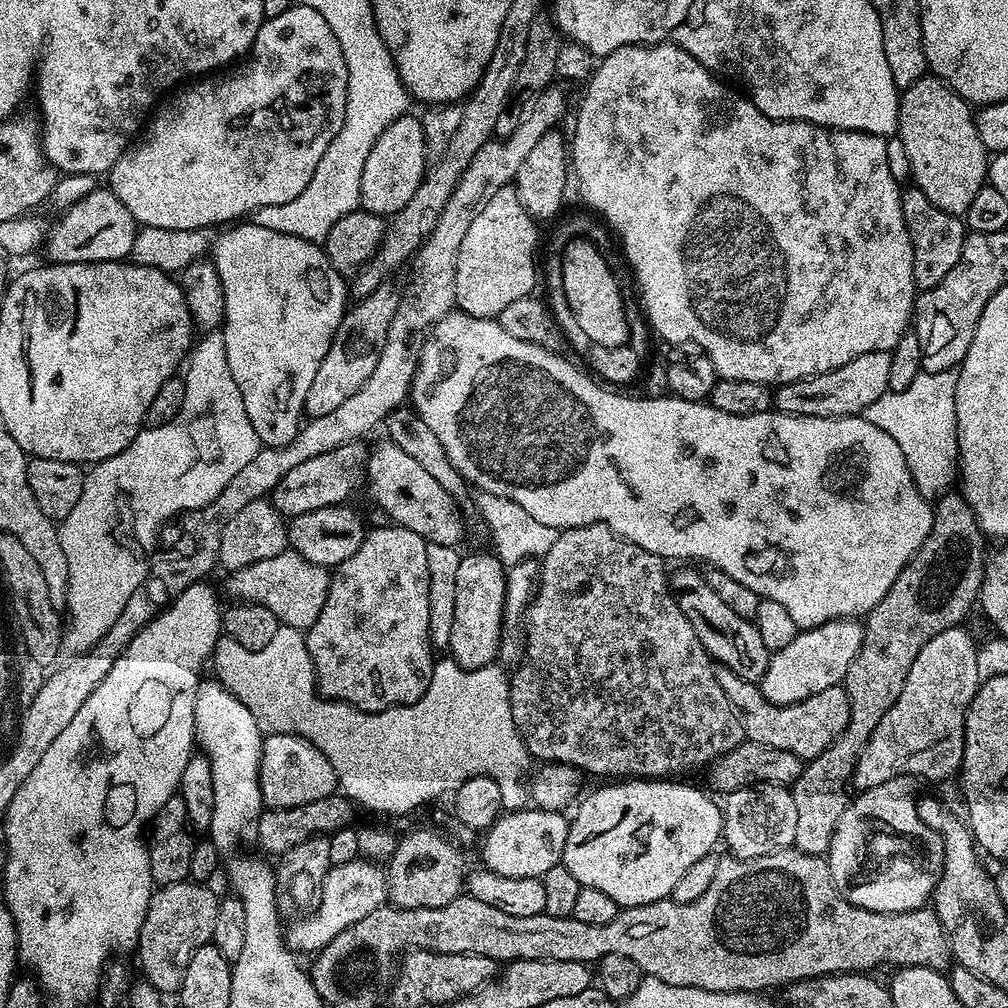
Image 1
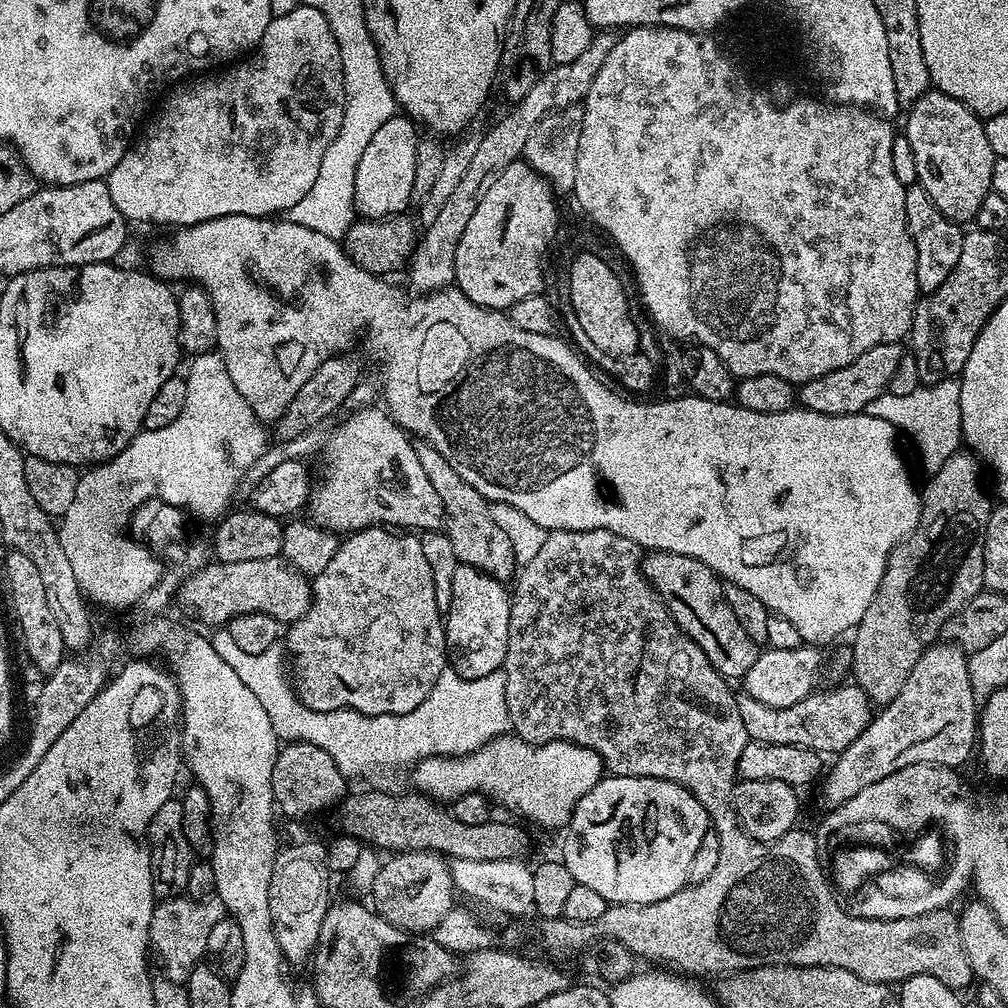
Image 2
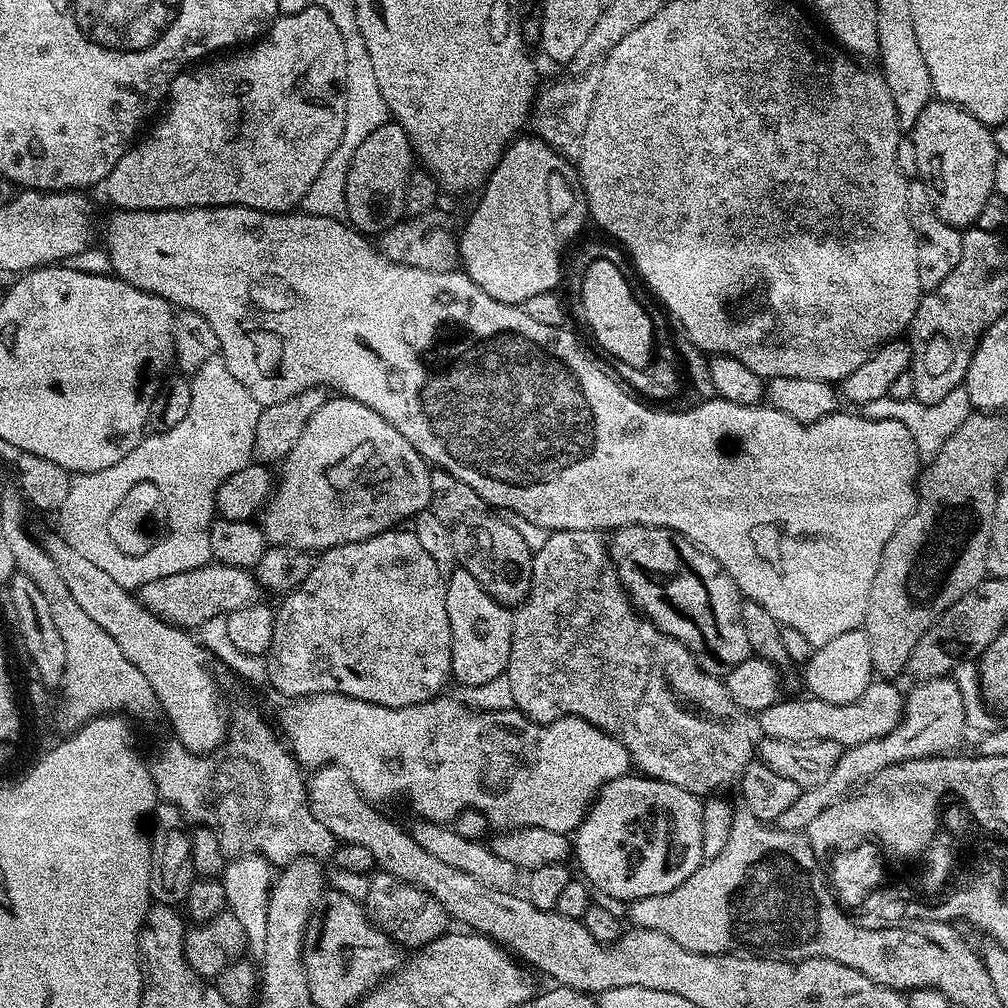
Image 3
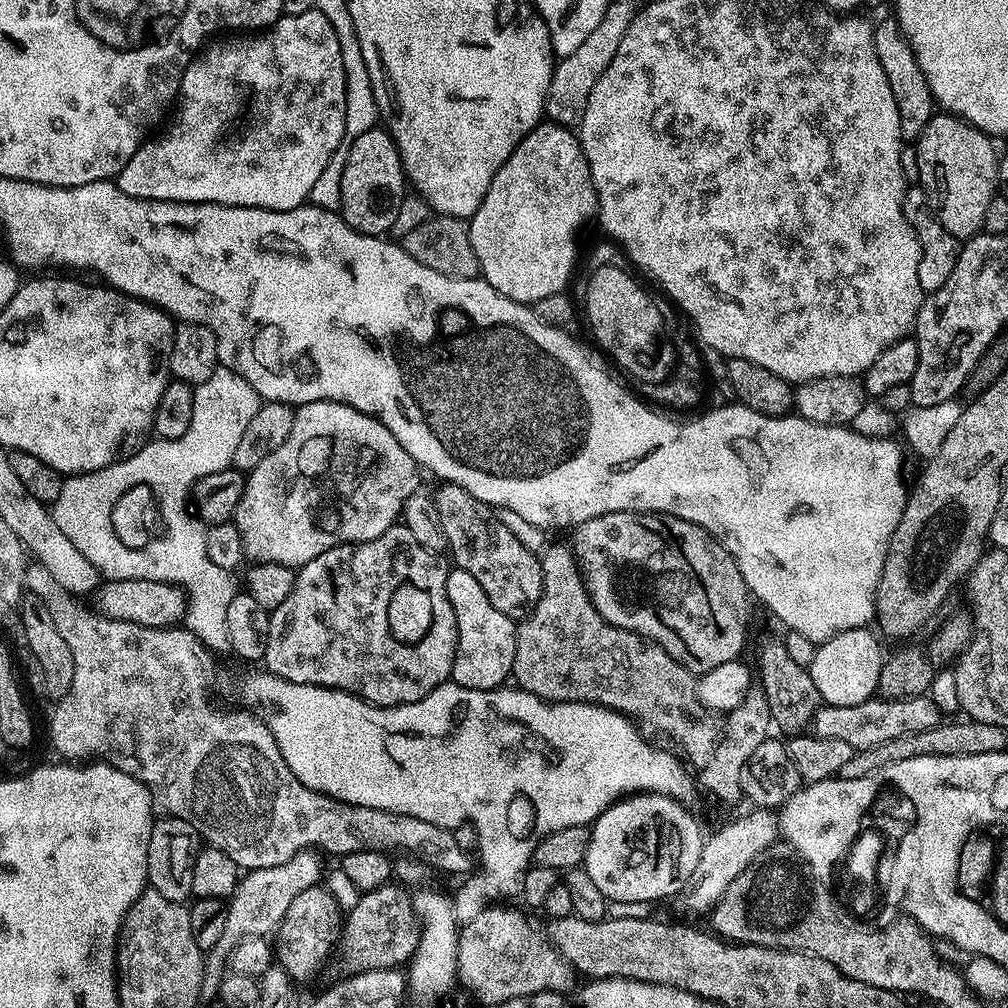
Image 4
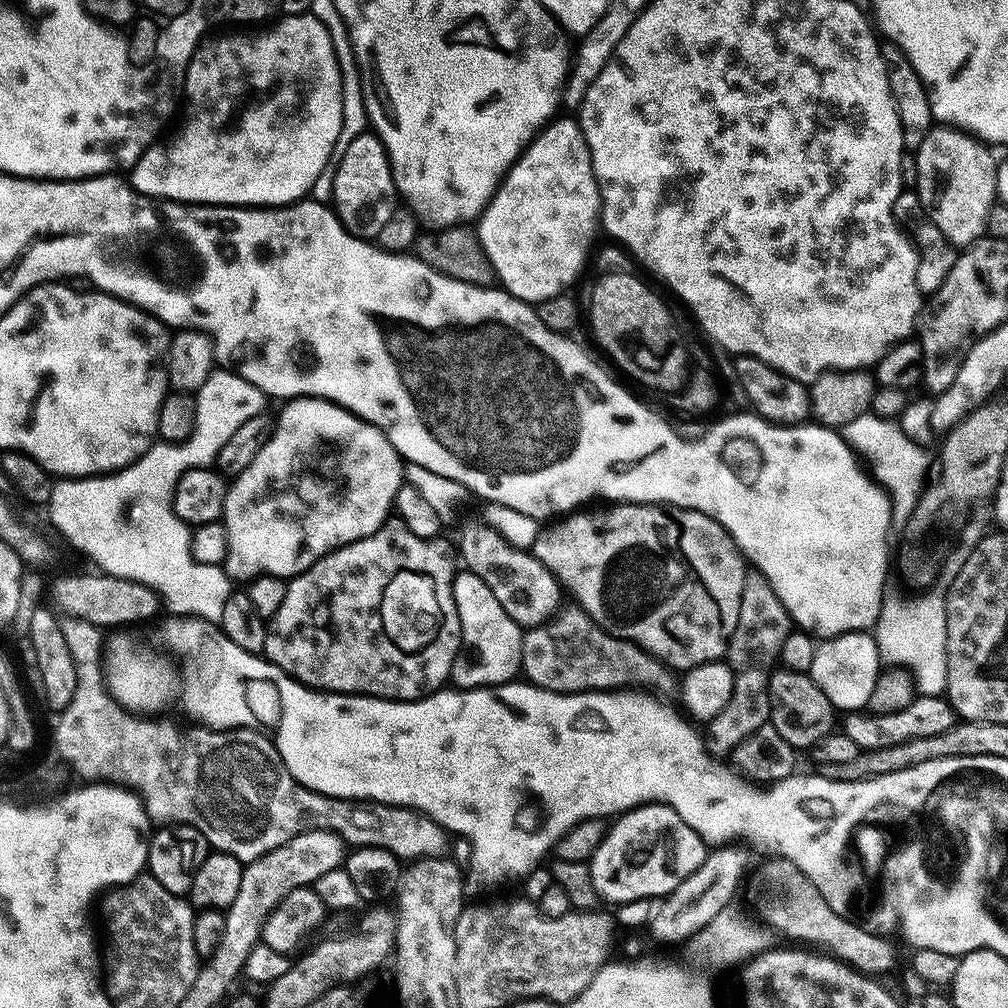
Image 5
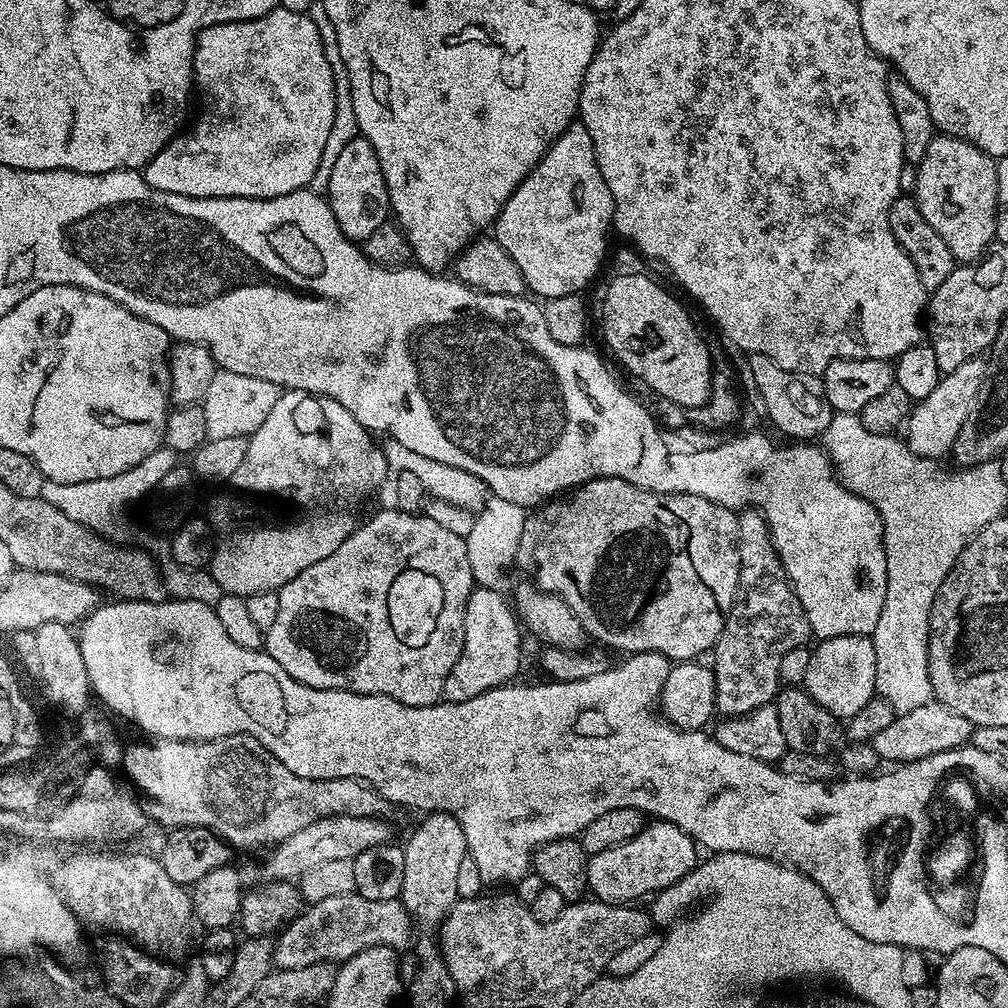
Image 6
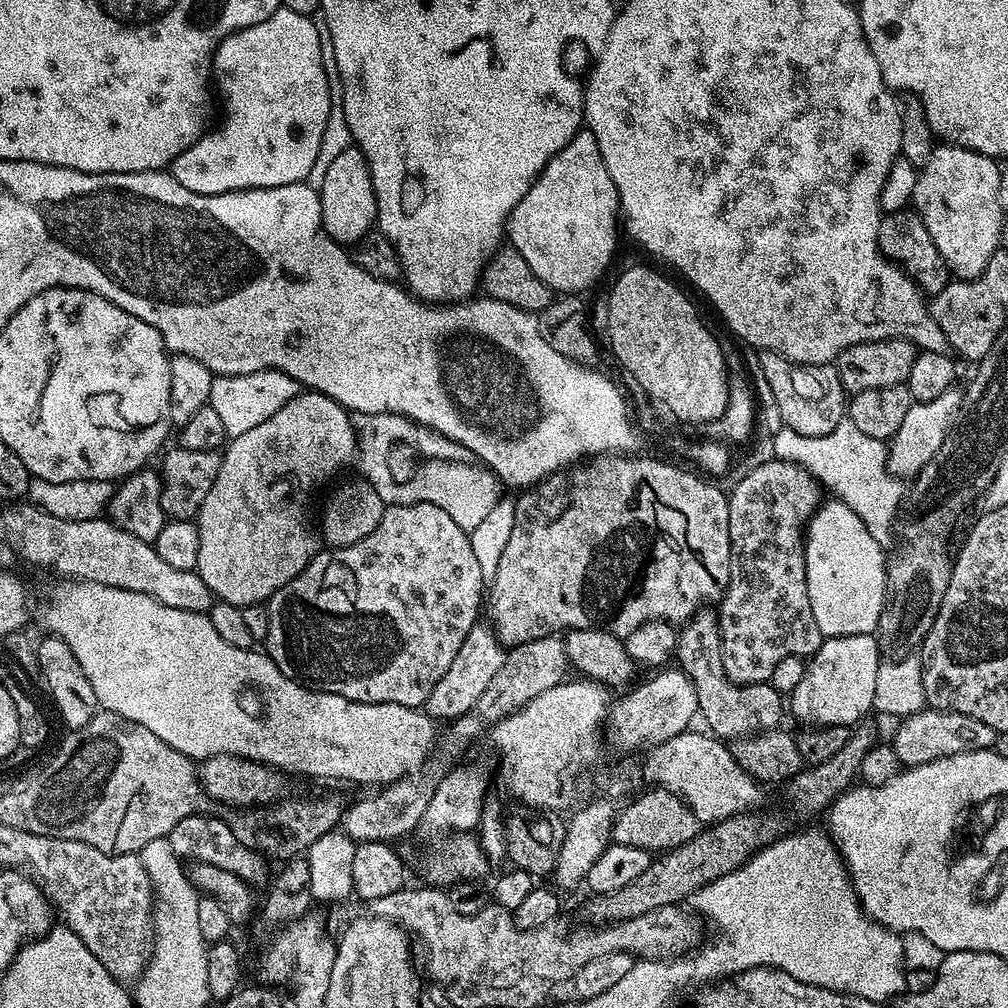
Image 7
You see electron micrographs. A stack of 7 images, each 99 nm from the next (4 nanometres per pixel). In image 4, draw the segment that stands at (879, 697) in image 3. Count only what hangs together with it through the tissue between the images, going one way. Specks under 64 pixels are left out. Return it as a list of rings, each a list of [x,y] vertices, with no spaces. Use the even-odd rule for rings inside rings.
[[[925,694],[905,700],[873,698],[854,706],[824,704],[816,712],[810,728],[822,738],[838,738],[847,742],[853,750],[878,746],[878,742],[890,742],[890,738],[898,738],[902,734],[918,734],[918,730],[930,730],[941,723],[940,708],[930,697]]]

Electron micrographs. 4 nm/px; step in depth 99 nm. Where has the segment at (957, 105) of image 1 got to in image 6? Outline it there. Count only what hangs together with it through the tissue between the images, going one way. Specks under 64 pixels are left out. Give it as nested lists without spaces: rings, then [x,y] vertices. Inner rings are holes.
[[[938,134],[930,142],[922,162],[916,165],[915,198],[926,222],[950,246],[960,262],[976,262],[995,241],[994,222],[998,211],[996,160],[969,140]]]

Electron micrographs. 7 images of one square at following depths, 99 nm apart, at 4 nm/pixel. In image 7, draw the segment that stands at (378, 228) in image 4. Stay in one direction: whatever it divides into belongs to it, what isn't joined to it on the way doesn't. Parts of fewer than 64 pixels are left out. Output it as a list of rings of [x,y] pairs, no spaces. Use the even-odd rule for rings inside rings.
[[[347,148],[342,150],[342,154],[338,154],[338,158],[334,158],[334,163],[326,169],[326,178],[322,178],[322,186],[318,191],[322,202],[324,229],[338,243],[351,246],[373,231],[376,224],[374,182],[366,158],[359,148]]]

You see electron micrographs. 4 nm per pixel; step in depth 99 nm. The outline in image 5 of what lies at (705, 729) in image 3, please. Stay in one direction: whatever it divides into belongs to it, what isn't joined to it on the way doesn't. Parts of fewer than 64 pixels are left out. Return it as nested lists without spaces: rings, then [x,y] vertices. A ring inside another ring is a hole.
[[[579,606],[571,607],[557,611],[549,623],[540,624],[524,632],[520,667],[527,683],[536,684],[539,688],[551,692],[606,692],[620,690],[625,686],[648,686],[652,676],[662,671],[661,665],[639,646],[610,635],[606,629],[599,628]]]

